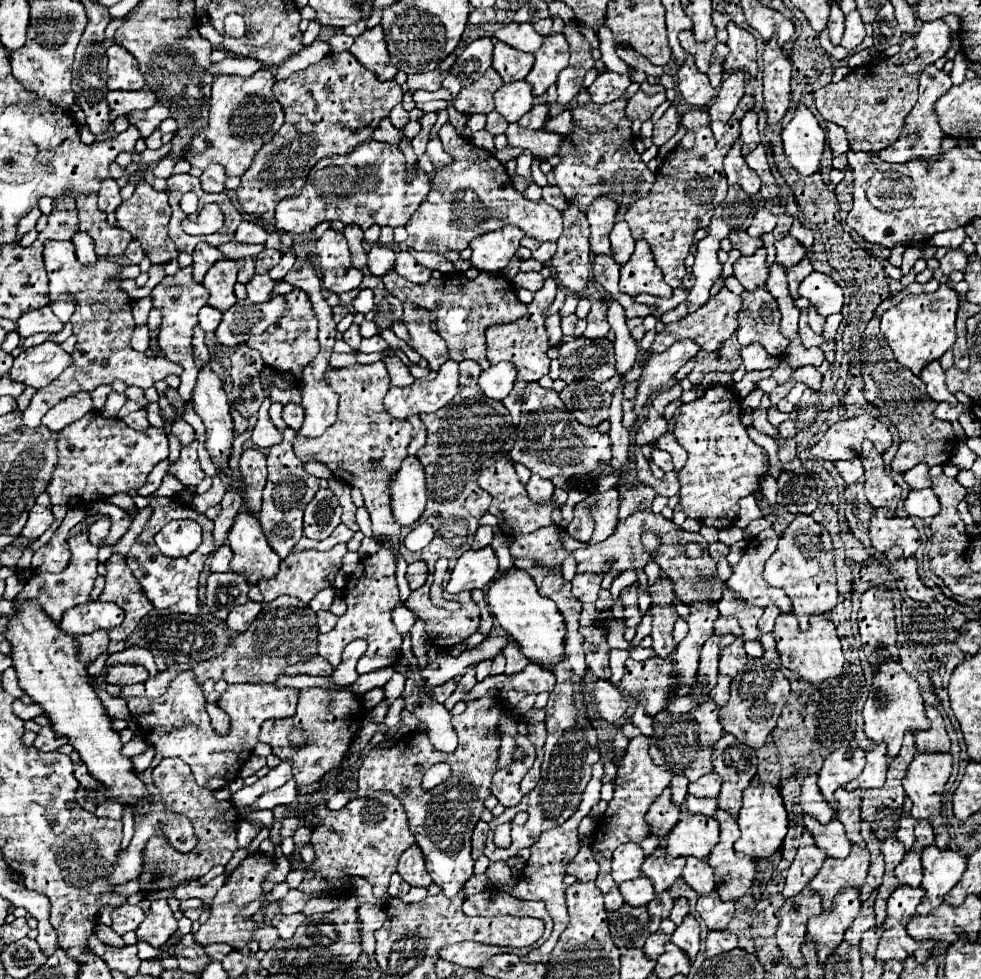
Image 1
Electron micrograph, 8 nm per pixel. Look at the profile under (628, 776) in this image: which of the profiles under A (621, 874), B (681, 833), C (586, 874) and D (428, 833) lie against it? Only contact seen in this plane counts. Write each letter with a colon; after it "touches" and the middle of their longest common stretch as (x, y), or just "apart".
A: touches (612, 858)
B: apart
C: touches (596, 861)
D: apart

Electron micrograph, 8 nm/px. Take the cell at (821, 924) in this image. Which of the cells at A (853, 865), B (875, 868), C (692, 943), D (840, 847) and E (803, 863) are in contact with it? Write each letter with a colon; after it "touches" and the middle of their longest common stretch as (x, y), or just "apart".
A: touches (839, 892)
B: touches (859, 895)
C: apart
D: apart
E: apart

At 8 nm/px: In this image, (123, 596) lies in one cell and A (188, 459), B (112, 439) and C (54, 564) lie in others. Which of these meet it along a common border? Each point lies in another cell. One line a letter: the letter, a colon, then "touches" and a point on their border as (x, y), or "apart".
A: apart
B: apart
C: apart

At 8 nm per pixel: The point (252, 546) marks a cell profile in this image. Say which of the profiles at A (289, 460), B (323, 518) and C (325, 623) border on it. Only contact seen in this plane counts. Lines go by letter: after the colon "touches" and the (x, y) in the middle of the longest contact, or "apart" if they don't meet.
A: touches (266, 538)
B: apart
C: apart

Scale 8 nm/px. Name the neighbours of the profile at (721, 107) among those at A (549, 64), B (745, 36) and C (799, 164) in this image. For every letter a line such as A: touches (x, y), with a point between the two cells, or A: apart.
A: apart
B: touches (739, 70)
C: apart

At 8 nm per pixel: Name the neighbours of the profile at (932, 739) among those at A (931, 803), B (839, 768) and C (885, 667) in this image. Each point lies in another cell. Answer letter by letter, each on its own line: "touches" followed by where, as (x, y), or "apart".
A: touches (933, 751)
B: apart
C: touches (922, 729)

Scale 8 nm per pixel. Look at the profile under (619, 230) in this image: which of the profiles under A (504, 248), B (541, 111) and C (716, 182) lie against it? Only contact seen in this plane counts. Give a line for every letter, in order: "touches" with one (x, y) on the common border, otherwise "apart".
A: apart
B: apart
C: touches (629, 229)

